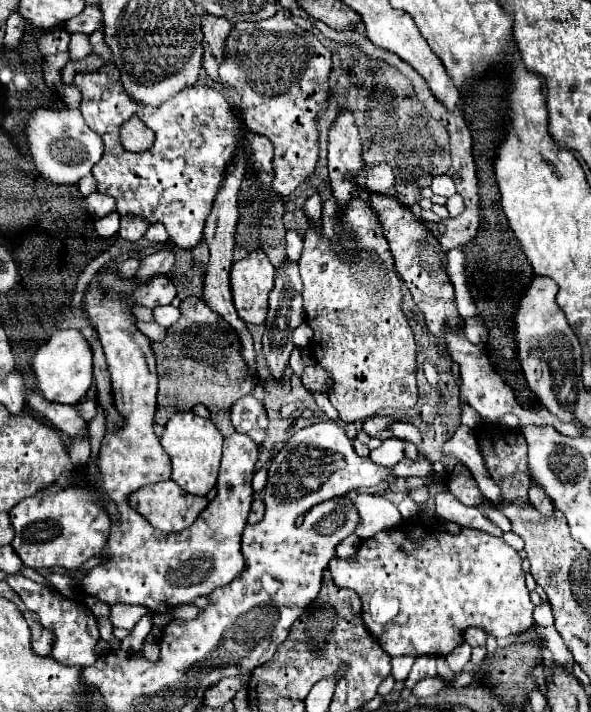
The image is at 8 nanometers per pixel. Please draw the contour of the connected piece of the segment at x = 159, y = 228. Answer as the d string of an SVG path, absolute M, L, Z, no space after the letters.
M153 223L153 225L145 231L143 237L145 237L147 241L153 241L153 243L167 243L167 241L169 241L169 235L167 235L165 227L163 227L163 225L157 225L157 223Z

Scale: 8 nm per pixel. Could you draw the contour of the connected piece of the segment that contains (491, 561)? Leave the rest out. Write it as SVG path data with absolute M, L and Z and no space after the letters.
M423 517L427 539L423 543L411 543L405 539L409 527L399 525L395 529L379 531L377 535L363 539L357 545L355 555L349 559L331 559L329 571L337 587L353 589L361 599L361 619L367 631L379 641L379 645L391 655L435 655L445 657L461 645L467 627L481 627L495 637L515 635L533 625L533 609L521 559L513 547L501 537L477 529L463 529L461 535L445 535L437 531L437 521Z

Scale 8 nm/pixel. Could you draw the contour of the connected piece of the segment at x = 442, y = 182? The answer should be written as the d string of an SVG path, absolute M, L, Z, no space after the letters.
M439 175L439 177L435 177L433 183L431 183L431 189L433 189L435 195L443 195L443 197L451 197L451 195L457 193L453 179L447 177L447 175Z

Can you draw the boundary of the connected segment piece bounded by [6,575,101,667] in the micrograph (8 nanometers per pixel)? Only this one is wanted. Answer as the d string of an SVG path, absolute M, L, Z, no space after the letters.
M8 575L6 581L21 597L25 607L39 617L39 623L43 625L43 629L53 632L55 642L49 657L63 665L73 665L73 667L87 667L97 661L95 645L101 637L97 631L97 621L93 613L89 611L89 607L75 603L59 592L52 592L47 586L31 581L22 575Z

